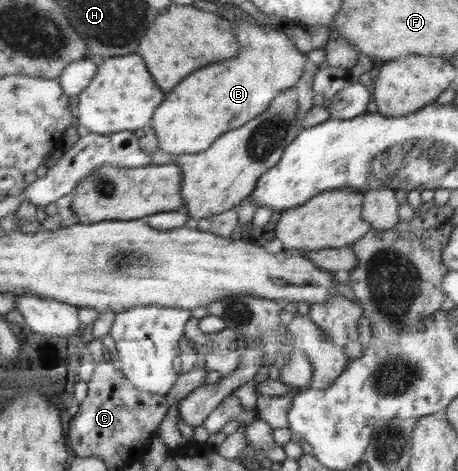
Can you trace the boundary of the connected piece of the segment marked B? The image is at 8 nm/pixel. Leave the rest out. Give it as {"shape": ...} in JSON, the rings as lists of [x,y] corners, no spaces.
{"shape":[[[234,21],[239,49],[233,59],[224,59],[206,65],[182,79],[178,86],[165,93],[165,99],[154,110],[149,128],[158,138],[158,152],[170,156],[195,154],[210,148],[222,134],[240,128],[270,107],[272,100],[281,92],[293,89],[307,66],[306,54],[300,52],[282,29],[261,27],[249,21]]]}

